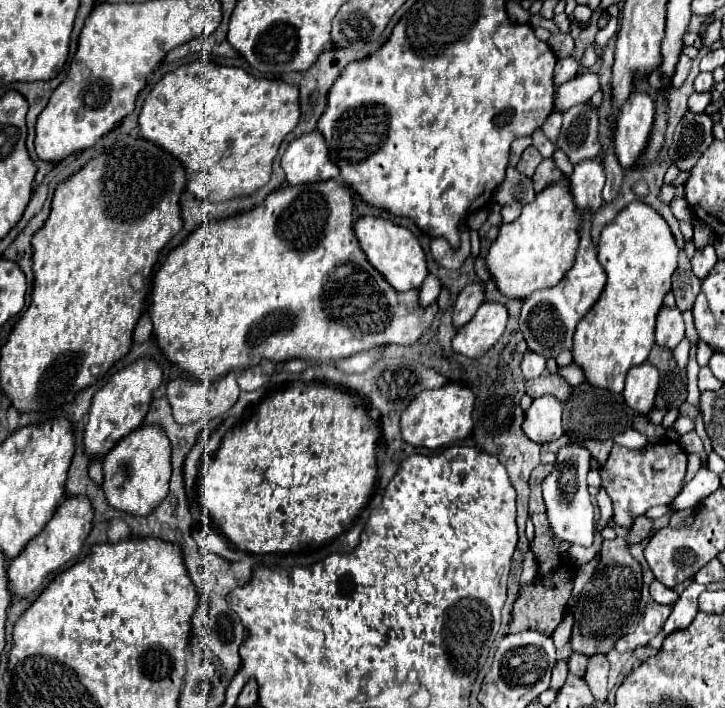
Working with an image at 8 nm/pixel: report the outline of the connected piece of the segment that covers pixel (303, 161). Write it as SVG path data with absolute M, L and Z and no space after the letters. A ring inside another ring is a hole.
M318 130L290 142L282 156L282 168L288 184L310 184L340 176L340 170L328 160L328 148Z

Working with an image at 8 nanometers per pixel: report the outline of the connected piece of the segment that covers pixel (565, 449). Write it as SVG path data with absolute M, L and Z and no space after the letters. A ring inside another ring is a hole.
M578 442L564 444L556 454L552 474L542 482L552 536L584 547L590 547L594 542L594 506L588 494L588 480L586 480L590 462L592 462L592 454L588 448L584 448Z

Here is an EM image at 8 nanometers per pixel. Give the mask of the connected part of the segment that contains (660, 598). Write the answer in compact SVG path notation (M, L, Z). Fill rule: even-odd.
M654 580L650 584L650 594L660 604L674 604L678 600L678 592L672 590L672 588L668 588L668 586L664 586L660 580Z

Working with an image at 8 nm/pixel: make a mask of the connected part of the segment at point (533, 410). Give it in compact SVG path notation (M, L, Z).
M544 394L534 398L532 406L524 418L524 434L538 442L546 444L558 440L562 436L562 402L558 402L552 394Z

